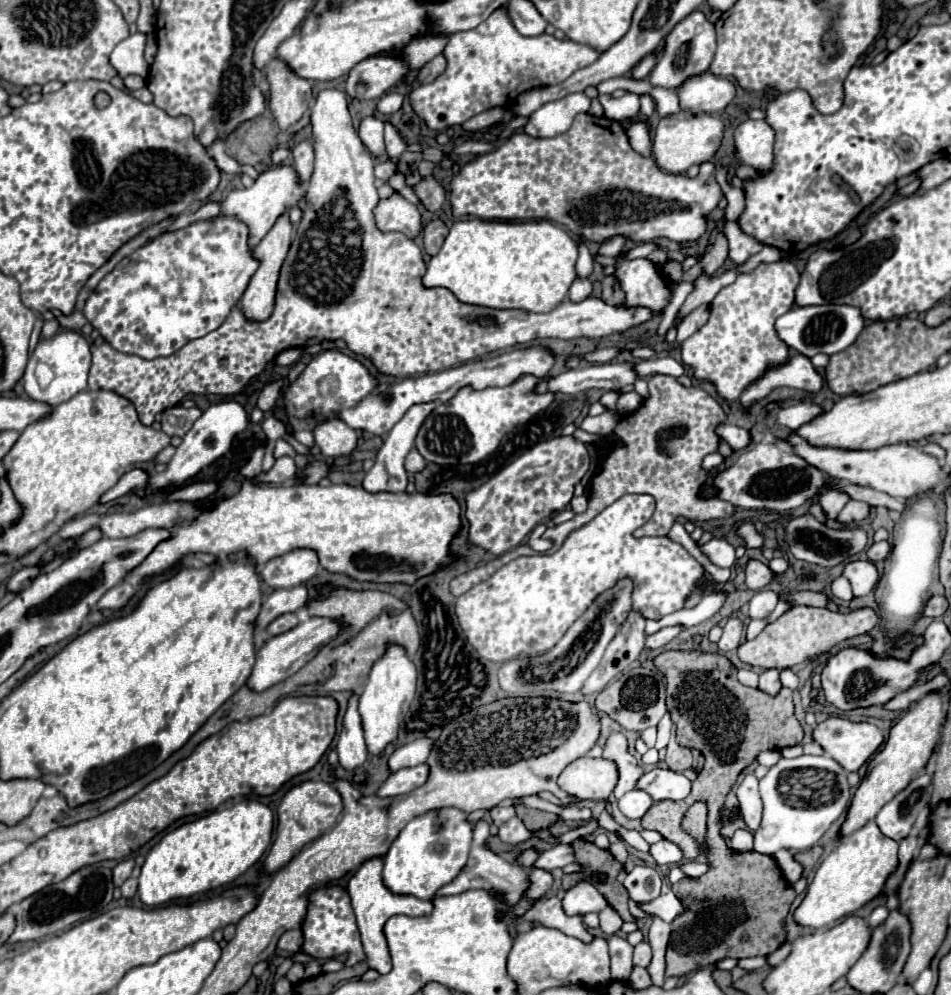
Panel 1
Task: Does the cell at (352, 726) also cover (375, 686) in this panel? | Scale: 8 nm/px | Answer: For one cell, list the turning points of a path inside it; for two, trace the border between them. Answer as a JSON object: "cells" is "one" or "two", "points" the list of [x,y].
{"cells":"two","points":[[359,693],[360,699],[358,710],[360,716],[362,717],[362,726],[364,727],[366,746],[369,753]]}

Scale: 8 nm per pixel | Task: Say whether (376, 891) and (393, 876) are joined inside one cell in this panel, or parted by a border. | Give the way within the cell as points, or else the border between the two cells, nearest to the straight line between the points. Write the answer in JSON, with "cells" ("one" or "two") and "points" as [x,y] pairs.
{"cells":"two","points":[[383,857],[382,878],[384,884],[392,892],[394,892],[394,894],[412,895],[416,896],[416,898],[421,898],[422,900],[431,901]]}

